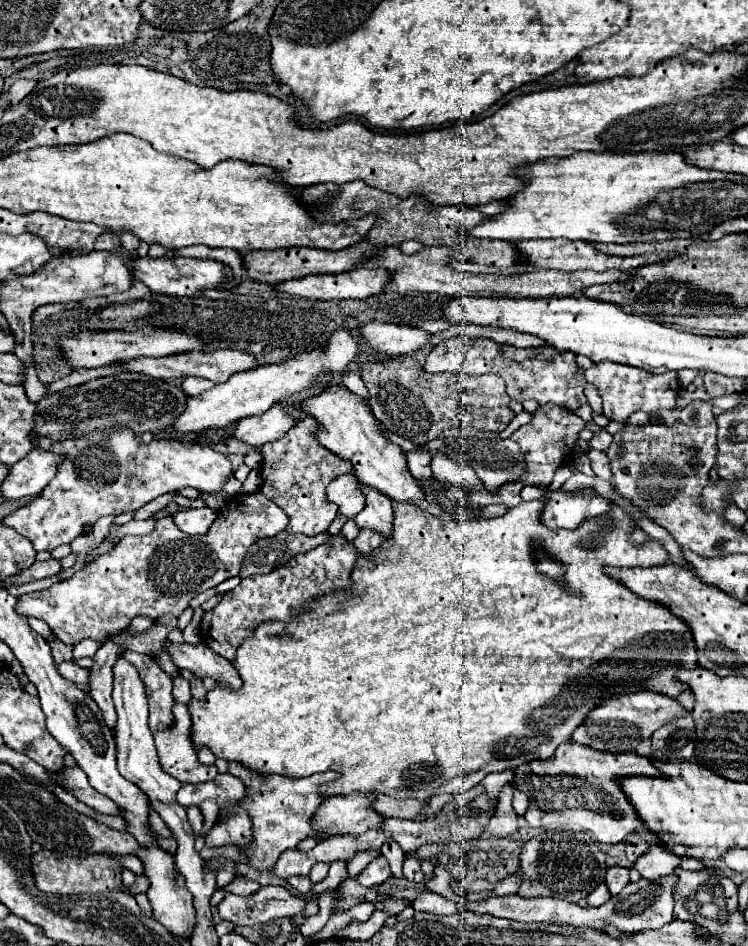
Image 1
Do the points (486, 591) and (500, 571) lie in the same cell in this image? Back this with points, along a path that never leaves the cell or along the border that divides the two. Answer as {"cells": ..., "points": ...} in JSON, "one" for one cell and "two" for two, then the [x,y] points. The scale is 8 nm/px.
{"cells":"one","points":[[493,581]]}

